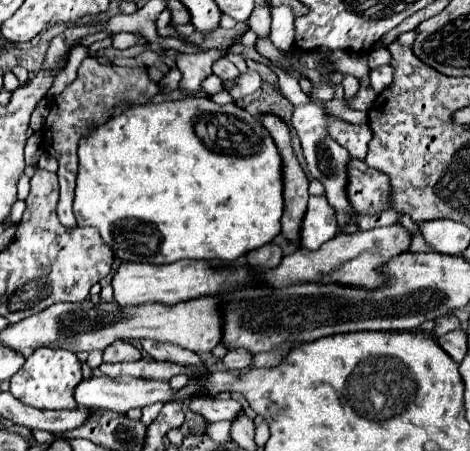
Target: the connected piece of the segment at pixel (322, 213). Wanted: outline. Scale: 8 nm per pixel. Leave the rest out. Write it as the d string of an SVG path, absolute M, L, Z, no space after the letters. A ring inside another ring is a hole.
M324 195L310 197L308 211L300 229L300 245L304 249L318 249L338 233L334 209L328 205Z

